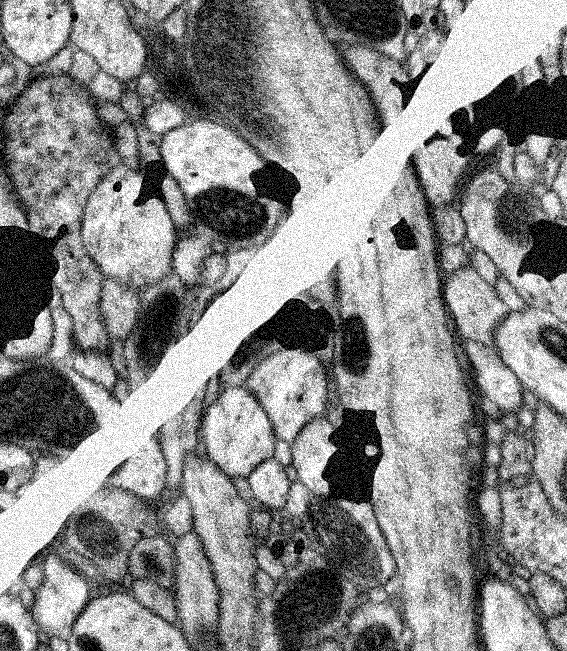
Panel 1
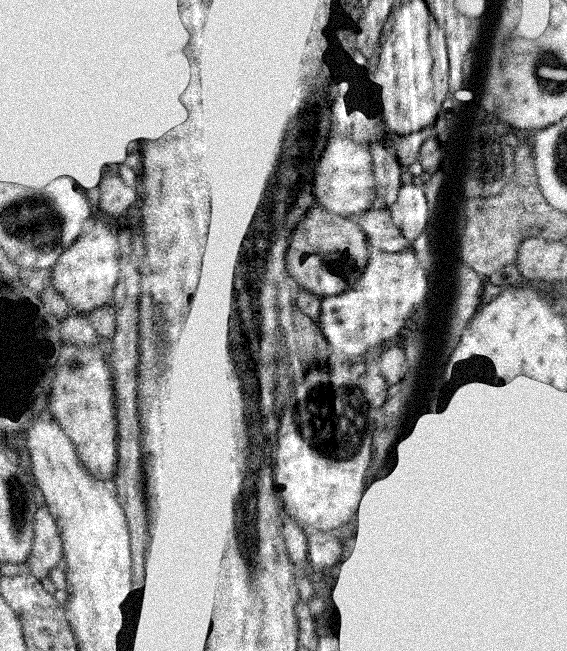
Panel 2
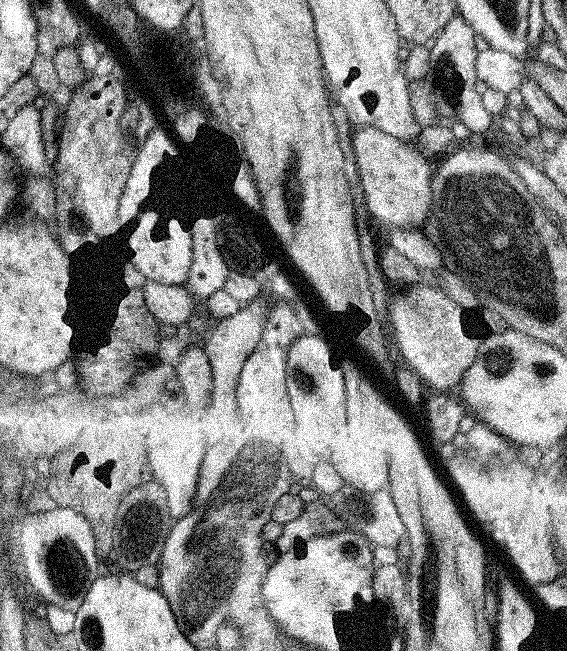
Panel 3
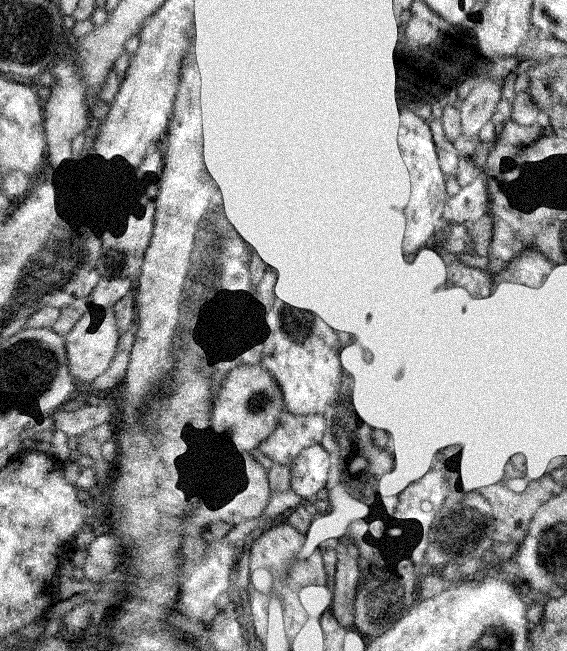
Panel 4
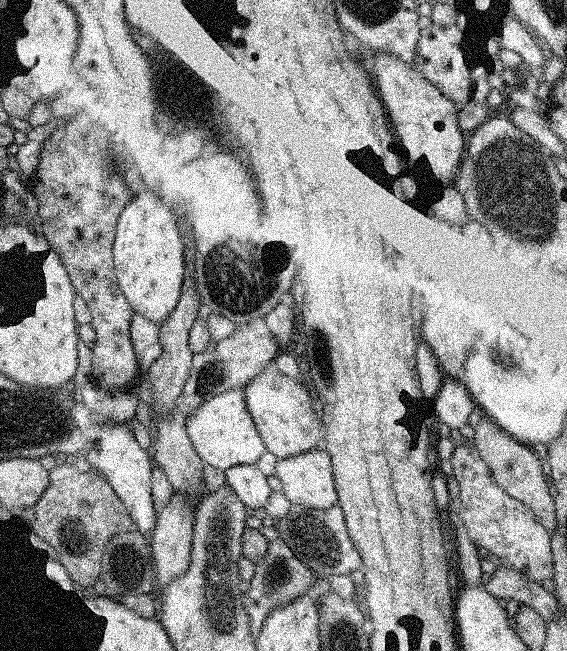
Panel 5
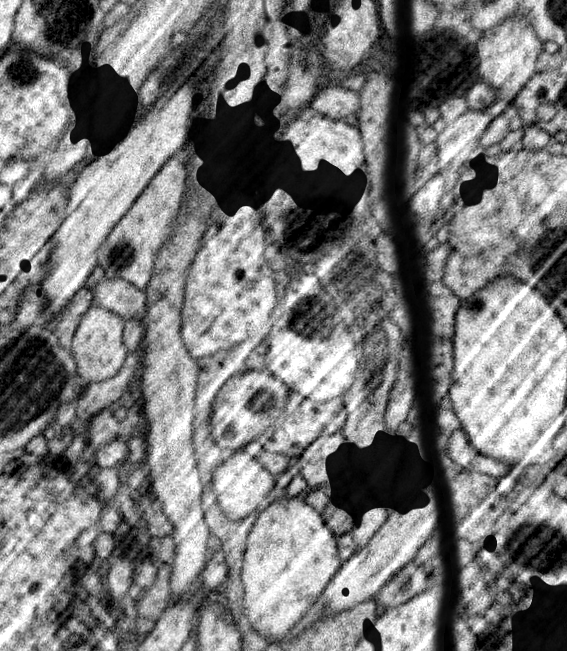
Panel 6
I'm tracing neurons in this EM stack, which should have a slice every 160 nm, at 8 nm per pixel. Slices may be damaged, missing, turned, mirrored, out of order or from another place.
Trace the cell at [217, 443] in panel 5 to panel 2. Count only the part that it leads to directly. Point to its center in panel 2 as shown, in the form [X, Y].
[372, 311]

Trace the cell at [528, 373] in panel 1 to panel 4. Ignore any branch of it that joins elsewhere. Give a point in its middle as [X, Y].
[20, 380]

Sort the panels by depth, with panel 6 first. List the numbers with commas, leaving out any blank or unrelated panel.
6, 4, 2, 3, 5, 1

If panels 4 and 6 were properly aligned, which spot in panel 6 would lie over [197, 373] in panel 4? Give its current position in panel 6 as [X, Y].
[211, 371]

